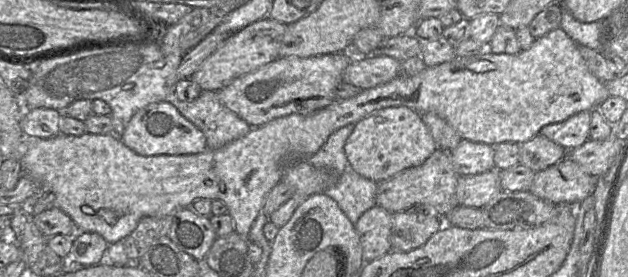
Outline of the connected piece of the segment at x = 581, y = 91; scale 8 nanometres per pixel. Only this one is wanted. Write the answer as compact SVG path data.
M559 27L536 39L529 49L518 54L484 53L456 57L449 62L426 67L415 76L400 74L385 84L363 89L354 97L336 100L315 112L294 113L253 127L245 136L215 150L187 155L142 156L112 134L86 132L73 136L60 133L48 139L23 134L17 147L17 160L21 163L22 174L29 175L54 194L53 206L71 218L78 232L97 233L108 244L122 241L145 217L173 215L201 198L223 201L234 220L234 230L249 241L251 226L262 212L266 196L281 181L284 167L309 158L332 133L348 124L356 124L377 110L408 107L419 114L433 112L450 124L462 139L492 145L526 142L538 135L544 126L562 122L581 111L598 108L609 96L605 83L589 71L578 45Z

